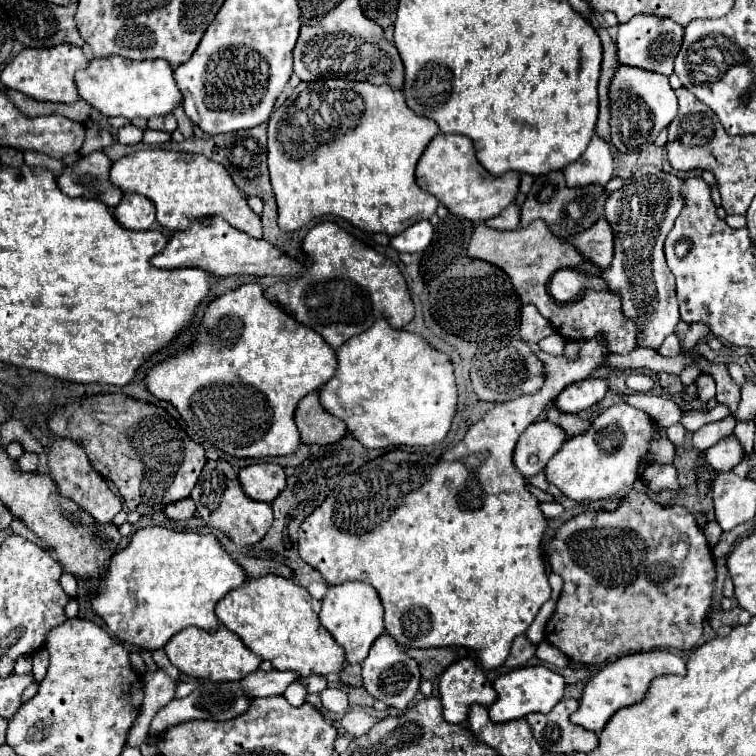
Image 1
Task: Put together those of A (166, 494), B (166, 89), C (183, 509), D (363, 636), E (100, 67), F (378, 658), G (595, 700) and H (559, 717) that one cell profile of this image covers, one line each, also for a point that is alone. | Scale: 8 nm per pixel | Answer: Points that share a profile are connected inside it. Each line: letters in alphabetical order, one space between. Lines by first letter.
A
B E
C
D
F
G
H

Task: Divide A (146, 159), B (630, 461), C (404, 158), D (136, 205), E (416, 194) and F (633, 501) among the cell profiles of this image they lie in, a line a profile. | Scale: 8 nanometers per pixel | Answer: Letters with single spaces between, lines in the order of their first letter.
A
B
C E
D
F

